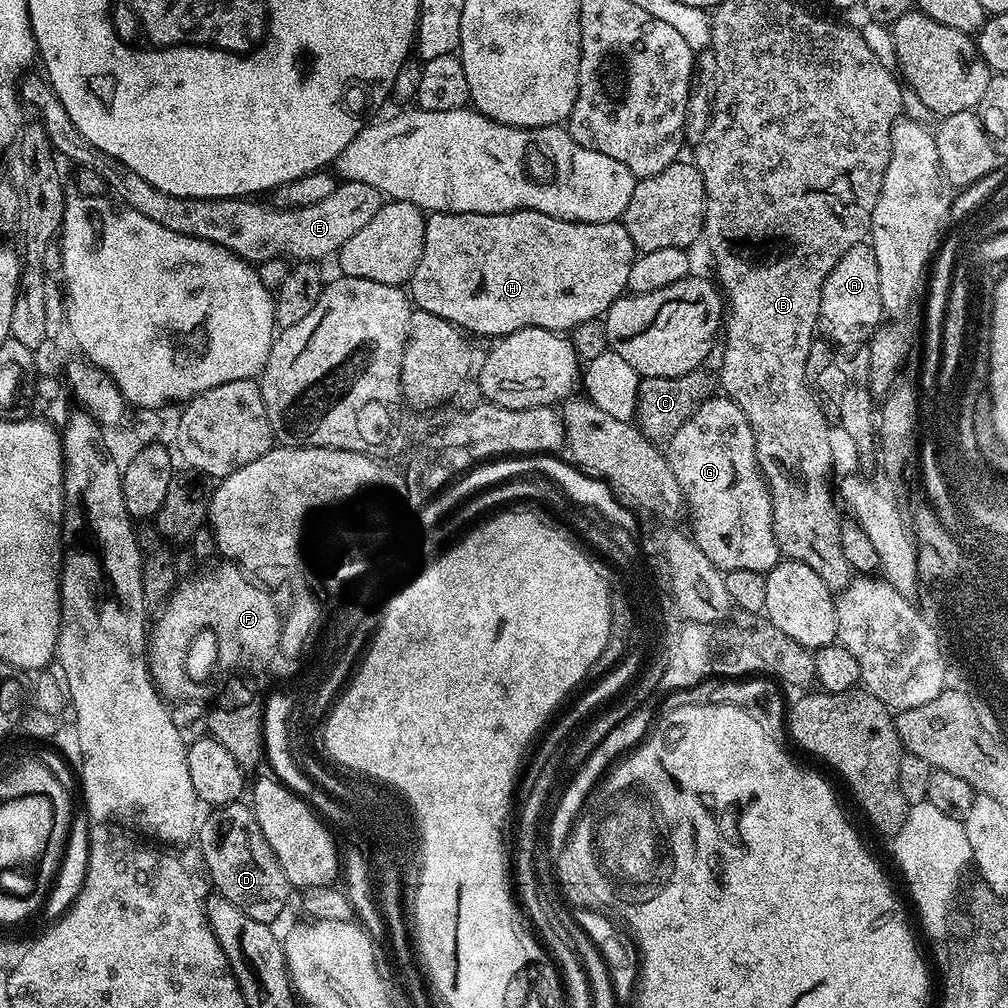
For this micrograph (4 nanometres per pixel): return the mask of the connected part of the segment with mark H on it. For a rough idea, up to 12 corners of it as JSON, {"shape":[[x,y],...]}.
{"shape":[[433,212],[410,299],[467,333],[603,317],[623,223]]}

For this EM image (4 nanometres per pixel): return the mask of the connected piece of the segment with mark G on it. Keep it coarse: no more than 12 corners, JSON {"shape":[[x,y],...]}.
{"shape":[[713,394],[667,441],[724,572],[780,563],[748,415]]}

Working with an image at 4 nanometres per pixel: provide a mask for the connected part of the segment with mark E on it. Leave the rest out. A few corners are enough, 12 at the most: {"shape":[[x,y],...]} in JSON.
{"shape":[[25,75],[57,153],[102,174],[123,207],[253,266],[335,257],[382,203],[337,183],[314,206],[183,200],[98,150],[43,75]]}

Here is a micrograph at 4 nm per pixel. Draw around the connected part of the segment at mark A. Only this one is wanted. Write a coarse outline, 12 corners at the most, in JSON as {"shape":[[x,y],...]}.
{"shape":[[849,248],[824,279],[819,331],[836,346],[881,327],[878,262]]}

